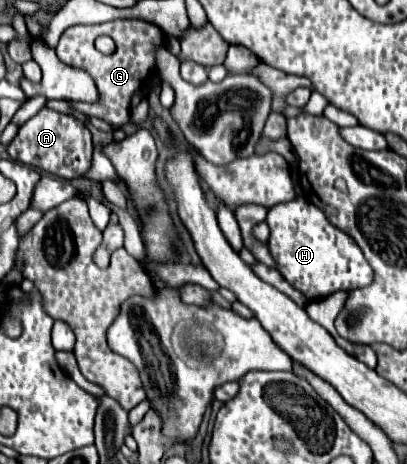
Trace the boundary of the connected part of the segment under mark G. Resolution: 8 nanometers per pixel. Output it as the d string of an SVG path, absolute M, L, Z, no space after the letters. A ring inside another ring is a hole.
M145 21L112 22L112 24L98 24L98 26L72 26L66 28L60 36L60 42L56 46L58 58L62 58L64 64L76 66L84 72L88 72L98 90L100 90L100 102L98 104L72 104L78 112L102 118L108 124L124 126L130 120L130 98L140 88L140 84L154 80L154 50L164 40L164 32L154 24ZM98 36L110 36L116 42L116 52L110 56L104 56L94 48L94 40Z

